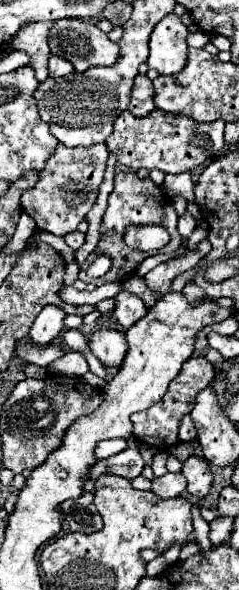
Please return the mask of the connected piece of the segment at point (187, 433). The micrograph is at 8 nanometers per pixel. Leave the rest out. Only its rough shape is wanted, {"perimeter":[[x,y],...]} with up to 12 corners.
{"perimeter":[[191,416],[181,420],[179,440],[189,442],[197,438]]}

